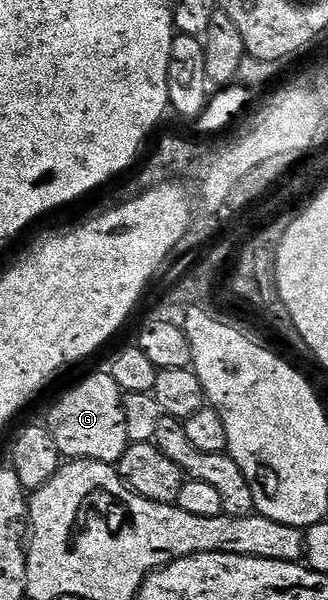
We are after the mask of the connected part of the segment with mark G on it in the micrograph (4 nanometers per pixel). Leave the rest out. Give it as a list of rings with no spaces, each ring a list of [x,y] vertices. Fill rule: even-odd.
[[[110,372],[95,373],[84,379],[80,385],[75,385],[51,409],[51,418],[45,421],[53,439],[57,439],[60,454],[67,459],[82,459],[85,461],[104,461],[106,465],[115,465],[125,455],[128,447],[127,416],[123,410],[125,394],[118,383],[111,378]]]

